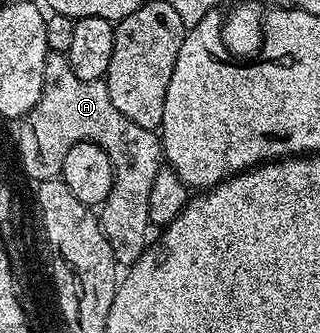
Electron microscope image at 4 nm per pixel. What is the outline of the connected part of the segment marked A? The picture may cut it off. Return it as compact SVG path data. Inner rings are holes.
M49 52L42 71L42 95L23 118L22 125L25 133L20 141L20 157L33 182L47 181L59 174L64 168L66 151L70 151L74 143L89 141L110 155L114 183L110 195L98 209L100 230L110 243L110 251L114 251L117 266L134 264L150 244L150 187L162 167L159 136L153 130L138 127L138 123L126 119L126 115L114 107L107 80L78 79L66 53Z

